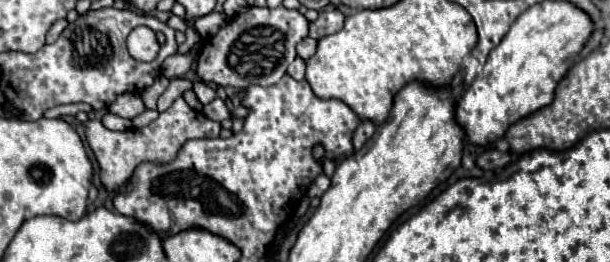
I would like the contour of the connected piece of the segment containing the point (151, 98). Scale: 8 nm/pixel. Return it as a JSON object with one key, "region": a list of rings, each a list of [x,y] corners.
{"region":[[[159,76],[159,80],[155,80],[155,84],[153,84],[151,88],[143,90],[143,92],[141,92],[141,98],[143,98],[145,106],[147,106],[147,108],[155,108],[155,106],[157,106],[157,98],[165,92],[167,86],[169,86],[169,80],[167,80],[165,76]]]}

